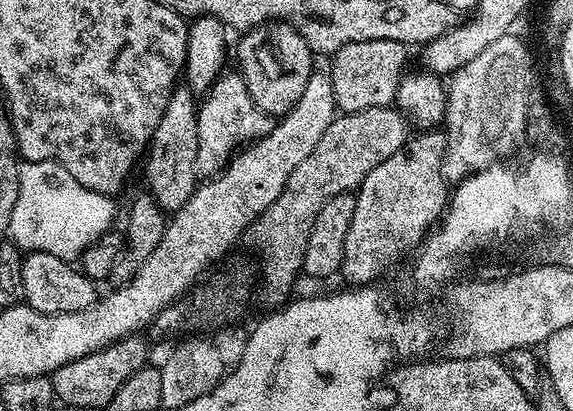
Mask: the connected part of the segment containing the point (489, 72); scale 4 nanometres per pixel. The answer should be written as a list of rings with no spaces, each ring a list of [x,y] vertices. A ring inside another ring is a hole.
[[[502,37],[494,43],[489,43],[477,59],[465,63],[456,71],[449,81],[447,90],[447,119],[445,132],[447,134],[447,150],[443,153],[443,174],[448,182],[458,183],[470,177],[473,173],[479,173],[490,165],[500,164],[519,144],[524,144],[527,136],[526,125],[518,121],[512,121],[512,115],[518,115],[524,106],[526,88],[532,84],[532,67],[528,48],[521,39]]]

